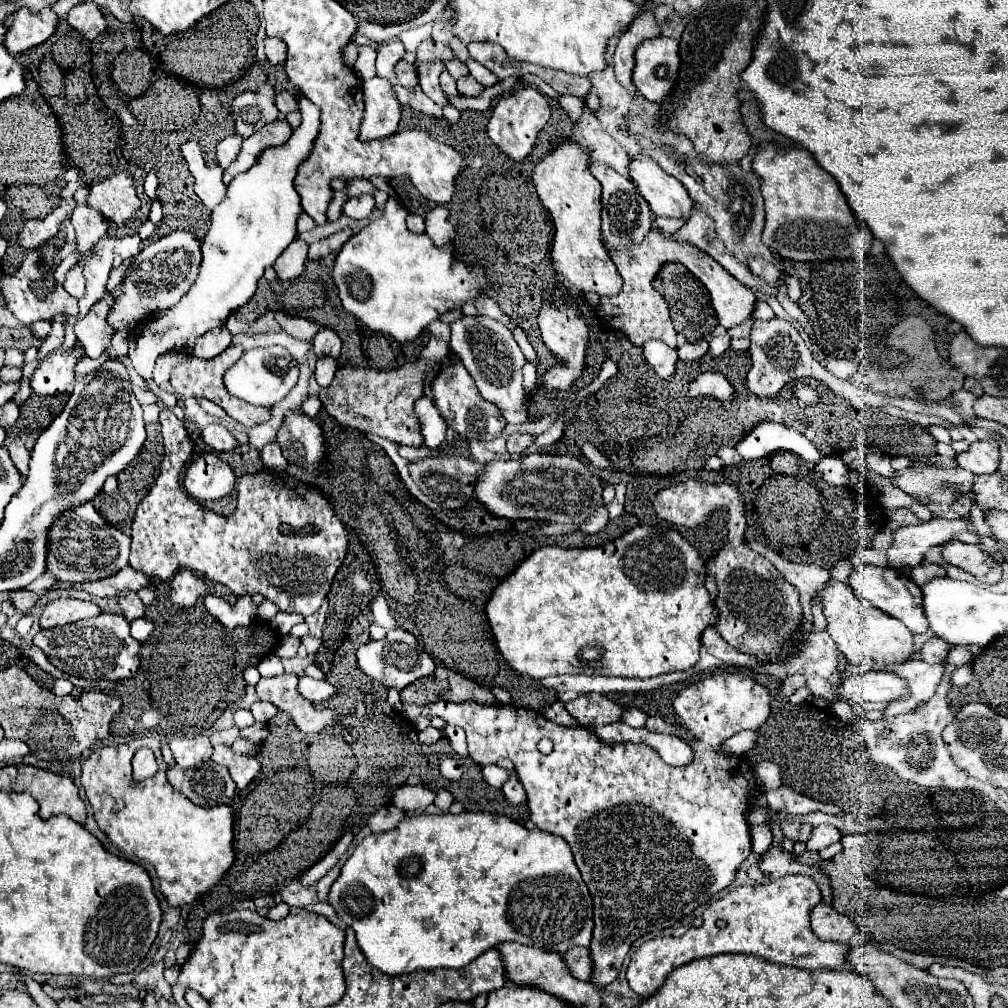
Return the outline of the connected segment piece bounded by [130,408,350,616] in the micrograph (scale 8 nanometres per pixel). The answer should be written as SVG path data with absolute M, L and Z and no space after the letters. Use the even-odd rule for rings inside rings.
M168 408L160 410L159 422L166 452L154 486L136 508L136 516L132 522L130 566L158 580L170 580L178 570L186 568L204 576L206 580L228 586L236 596L262 594L266 600L274 602L282 612L296 612L302 616L314 614L320 608L324 596L328 594L330 584L336 576L336 570L346 558L346 552L350 546L350 534L346 532L344 522L336 516L330 494L316 486L306 486L306 484L302 486L292 482L288 484L282 476L278 476L280 472L276 470L262 470L260 474L244 474L236 478L232 468L214 454L200 454L190 464L196 448L184 424ZM234 491L237 493L237 506L230 516L216 514L200 504L208 500L220 500ZM310 512L318 512L318 534L298 534L300 528L312 524Z

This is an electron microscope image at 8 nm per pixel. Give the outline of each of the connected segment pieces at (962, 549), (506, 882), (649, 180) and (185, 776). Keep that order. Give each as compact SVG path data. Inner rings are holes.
M948 542L942 548L944 560L952 566L958 566L966 570L968 574L976 576L978 580L986 584L996 584L1002 576L1000 564L982 548L974 544L962 544L962 542Z
M462 812L458 816L454 816L454 814L412 816L412 818L400 820L400 824L394 830L366 836L356 846L356 850L346 860L346 864L342 866L338 880L332 884L330 904L334 906L338 916L356 932L358 944L360 944L366 960L374 968L378 968L390 976L410 974L416 970L462 968L462 966L470 964L474 958L478 958L482 952L486 952L488 948L494 948L496 944L502 944L502 942L520 942L520 944L530 944L530 946L536 946L542 950L552 950L552 952L564 954L566 950L570 950L570 946L588 946L590 934L594 928L592 898L588 894L588 888L586 888L574 860L572 860L570 846L562 838L558 838L556 834L542 832L542 830L528 830L510 818L484 814L484 812ZM512 896L514 896L514 906L510 906ZM508 906L510 906L510 920L508 920Z
M636 156L628 164L630 178L634 180L642 198L650 204L656 216L664 218L688 218L692 200L674 176L666 174L652 158Z
M202 762L196 768L168 768L168 782L180 790L194 804L212 808L228 804L234 796L236 784L228 774L228 768L210 768L212 762Z

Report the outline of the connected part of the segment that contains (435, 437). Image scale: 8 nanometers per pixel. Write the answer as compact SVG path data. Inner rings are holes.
M422 396L422 400L416 402L416 410L418 410L420 424L422 424L424 444L430 450L436 450L446 440L446 422L438 414L436 406L432 404L432 400L428 396Z

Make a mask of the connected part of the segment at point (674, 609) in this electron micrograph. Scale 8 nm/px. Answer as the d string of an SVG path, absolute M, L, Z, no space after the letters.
M636 526L628 530L624 536L596 546L596 548L560 548L560 546L544 546L538 548L518 570L512 572L504 582L498 584L498 588L492 592L488 604L486 604L486 616L490 620L494 640L498 650L504 654L506 662L518 672L526 674L530 678L546 678L556 674L612 674L612 676L626 676L626 678L652 678L668 672L684 672L690 670L698 662L700 652L700 636L708 626L716 624L718 608L712 604L712 598L704 586L706 582L706 566L700 554L690 546L690 542L678 532L678 530L666 530L658 532L652 526Z

